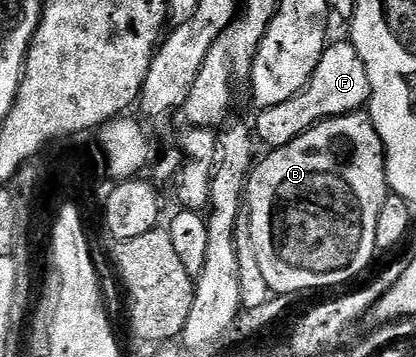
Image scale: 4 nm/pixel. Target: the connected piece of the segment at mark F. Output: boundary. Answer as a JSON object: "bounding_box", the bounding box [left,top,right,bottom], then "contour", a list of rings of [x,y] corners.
{"bounding_box":[255,39,369,151],"contour":[[[342,39],[342,41],[337,41],[334,43],[326,44],[326,47],[323,52],[321,52],[321,58],[319,59],[319,63],[315,67],[315,71],[311,75],[311,79],[306,83],[305,88],[301,90],[300,93],[295,94],[291,99],[287,99],[287,103],[279,103],[275,107],[267,107],[266,109],[260,110],[256,115],[257,117],[257,133],[255,129],[255,137],[258,142],[261,141],[266,146],[264,147],[266,150],[272,151],[274,149],[278,149],[279,147],[287,147],[287,143],[291,143],[300,133],[306,133],[312,125],[318,125],[321,121],[326,121],[327,119],[331,119],[332,117],[342,117],[343,115],[347,115],[348,113],[355,113],[366,108],[367,102],[369,99],[369,80],[367,79],[367,67],[363,67],[363,59],[359,59],[359,53],[355,51],[355,47],[353,46],[352,41],[348,39]]]}

